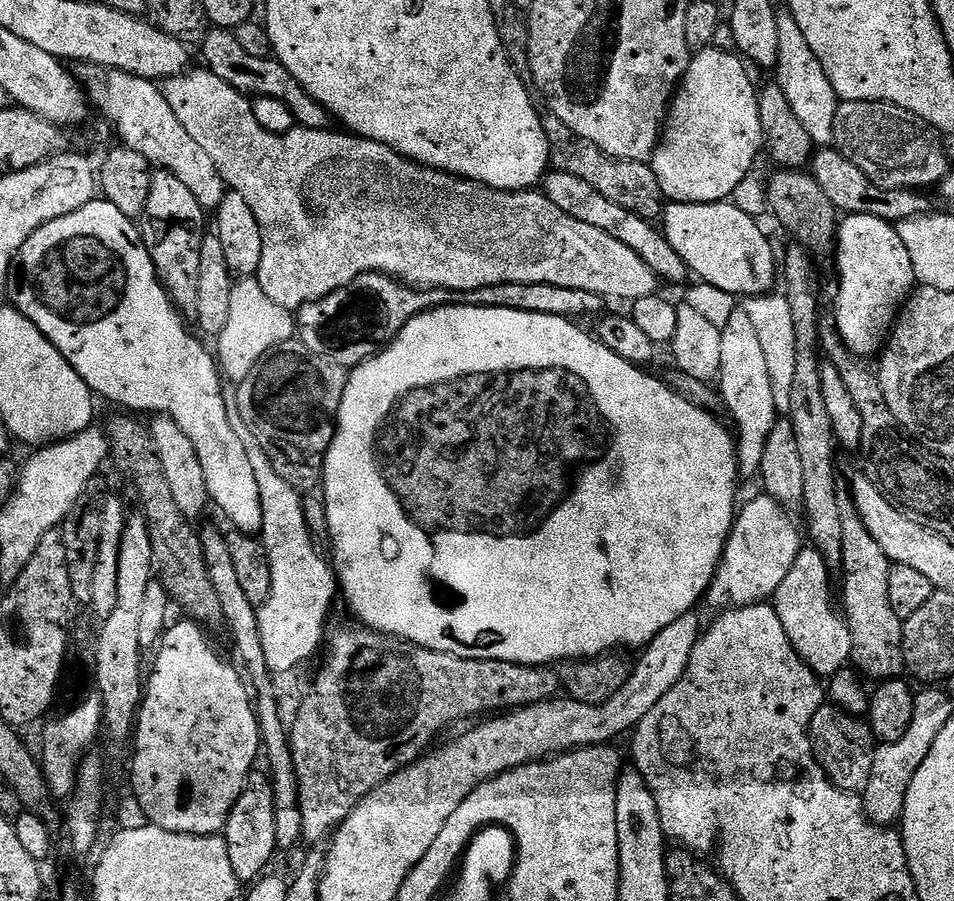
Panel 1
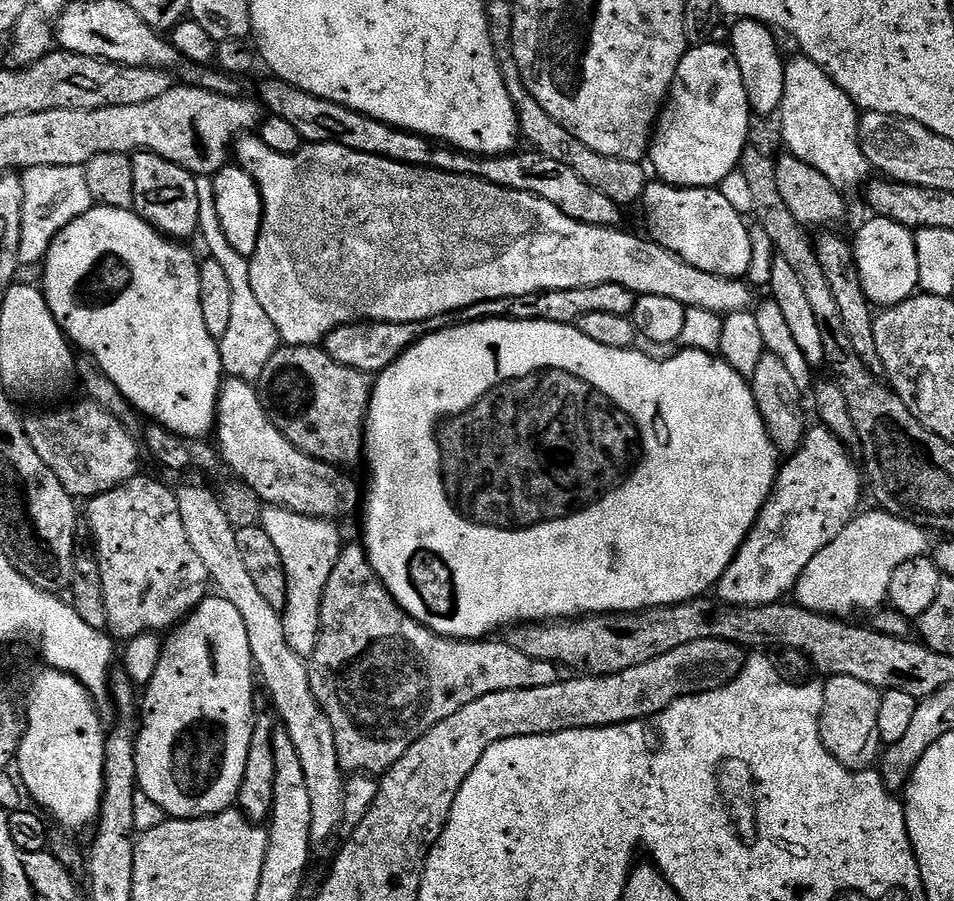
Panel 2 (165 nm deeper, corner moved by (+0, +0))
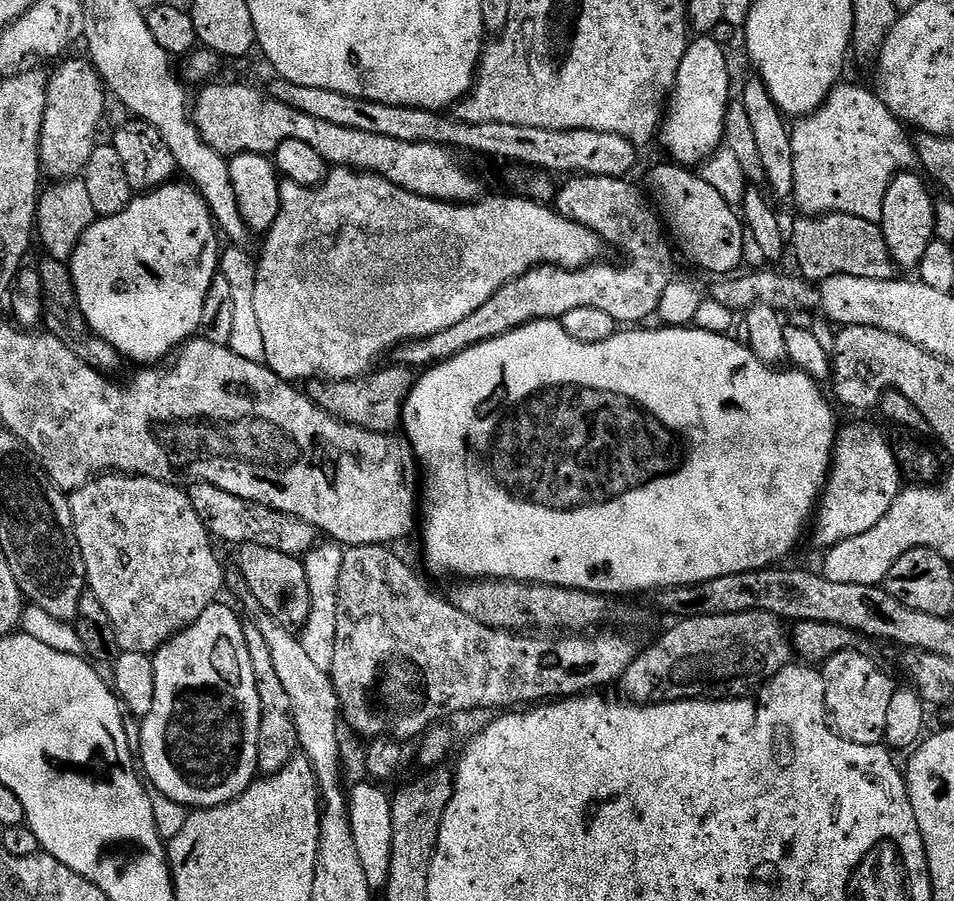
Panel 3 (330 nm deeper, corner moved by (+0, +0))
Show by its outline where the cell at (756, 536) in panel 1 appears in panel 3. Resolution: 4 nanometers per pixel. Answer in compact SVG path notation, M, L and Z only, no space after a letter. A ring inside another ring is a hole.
M848 424L845 428L843 425L832 450L827 481L814 509L814 523L810 528L813 542L820 550L827 550L846 542L846 538L858 538L858 534L866 534L866 530L878 526L900 497L900 480L902 473L896 460L896 448L884 437L882 429L872 424Z

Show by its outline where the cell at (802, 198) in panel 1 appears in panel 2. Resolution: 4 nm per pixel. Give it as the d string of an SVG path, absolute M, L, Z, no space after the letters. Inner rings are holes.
M824 230L815 237L818 263L822 265L822 270L830 281L830 291L834 294L834 302L838 302L838 311L842 313L842 323L846 325L846 330L850 334L850 342L854 345L858 358L862 358L870 374L884 378L886 366L882 366L882 358L878 358L878 345L874 342L874 305L864 292L853 245L849 241L847 244L836 232L839 231Z

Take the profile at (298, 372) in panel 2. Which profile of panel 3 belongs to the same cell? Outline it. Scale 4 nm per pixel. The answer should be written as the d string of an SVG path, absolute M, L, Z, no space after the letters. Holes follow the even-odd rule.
M403 366L381 367L353 380L325 380L307 385L306 395L322 410L371 432L392 434L401 427L404 404L414 383L414 372Z

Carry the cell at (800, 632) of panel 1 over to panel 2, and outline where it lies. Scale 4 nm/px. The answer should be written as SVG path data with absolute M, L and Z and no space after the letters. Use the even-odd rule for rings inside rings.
M883 510L875 511L861 511L826 550L814 554L810 566L802 570L802 578L796 583L795 603L823 616L852 618L855 612L875 613L887 601L890 574L894 574L902 562L910 562L910 558L929 551L929 533L910 520Z

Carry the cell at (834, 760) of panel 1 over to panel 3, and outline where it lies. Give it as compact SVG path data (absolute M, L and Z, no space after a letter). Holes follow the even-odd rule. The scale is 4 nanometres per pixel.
M860 650L839 652L822 665L824 707L830 723L840 737L855 744L880 744L886 730L886 710L894 691L892 680L879 672Z

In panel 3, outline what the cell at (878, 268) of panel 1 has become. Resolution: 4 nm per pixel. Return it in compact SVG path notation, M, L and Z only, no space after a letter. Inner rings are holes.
M905 170L892 179L892 185L882 202L880 224L884 230L886 246L897 269L919 269L922 254L926 254L926 246L930 246L930 242L937 235L936 204L932 201L927 186L912 173L912 170Z

